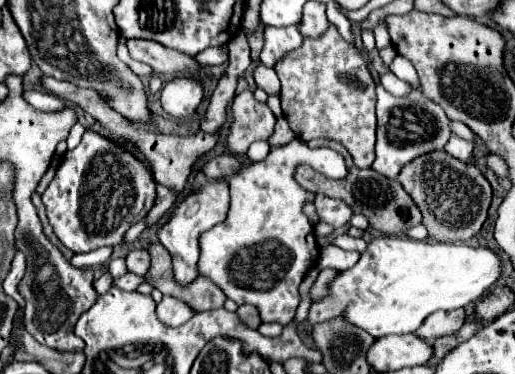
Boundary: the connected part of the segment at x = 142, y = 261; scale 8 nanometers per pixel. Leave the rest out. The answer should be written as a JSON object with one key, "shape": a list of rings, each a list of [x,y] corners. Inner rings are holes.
{"shape":[[[145,248],[131,250],[127,254],[127,270],[133,272],[133,274],[145,276],[145,272],[149,270],[149,262],[151,262],[151,256],[149,256],[149,252]]]}

